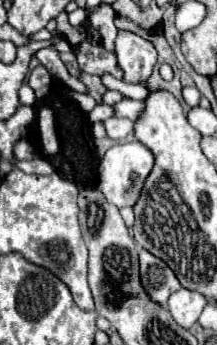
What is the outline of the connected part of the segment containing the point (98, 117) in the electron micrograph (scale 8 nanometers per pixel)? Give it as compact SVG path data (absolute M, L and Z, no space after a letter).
M100 103L100 105L96 105L96 107L88 113L88 119L90 119L90 123L96 123L96 121L106 121L106 119L110 119L112 115L114 115L114 107Z

